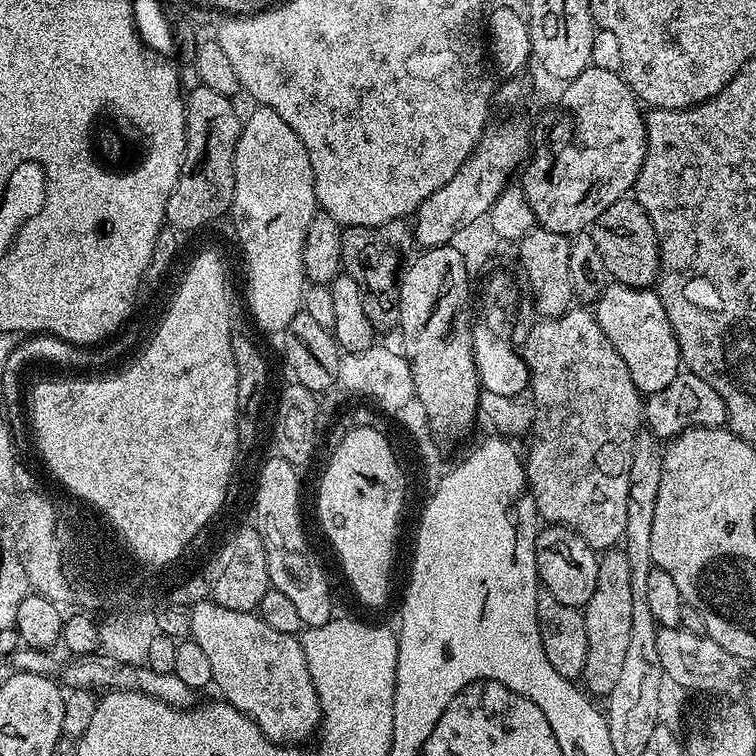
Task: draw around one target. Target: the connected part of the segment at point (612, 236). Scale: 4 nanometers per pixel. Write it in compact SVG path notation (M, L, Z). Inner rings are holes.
M625 198L614 202L614 206L606 206L592 223L590 231L594 246L598 246L598 254L602 254L602 262L615 283L631 288L652 288L657 283L660 275L658 234L654 234L646 210L642 210L635 198Z

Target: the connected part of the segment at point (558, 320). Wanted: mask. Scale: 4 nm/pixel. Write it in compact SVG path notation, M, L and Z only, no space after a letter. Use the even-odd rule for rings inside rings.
M573 306L561 316L537 319L537 324L524 336L522 355L529 370L530 395L536 403L536 413L532 430L527 437L528 456L526 452L526 471L528 488L536 503L536 511L541 521L552 526L569 528L585 540L588 545L597 550L612 550L624 539L627 522L627 500L630 494L631 459L634 456L635 438L642 428L642 394L634 386L634 378L630 378L630 370L626 370L626 362L622 362L622 354L610 346L610 338L602 334L602 326L598 326L595 315L587 307Z

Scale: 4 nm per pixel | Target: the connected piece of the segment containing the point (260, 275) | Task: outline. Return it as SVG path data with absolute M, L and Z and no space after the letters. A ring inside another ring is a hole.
M260 106L255 109L243 121L240 129L240 137L238 138L238 146L236 147L236 157L232 165L234 166L234 198L236 199L236 220L239 221L239 228L244 244L247 245L248 256L243 263L248 268L248 308L252 311L252 316L256 319L256 324L264 332L283 333L286 326L290 326L290 318L294 318L294 314L302 311L304 303L304 292L306 289L306 281L304 278L304 267L302 266L302 246L306 242L306 230L310 226L310 222L318 214L318 205L316 203L316 187L314 186L314 174L310 166L310 154L306 154L306 146L302 146L302 138L298 138L298 134L294 134L294 130L290 130L290 126L286 126L286 122L282 122L282 118L278 118L278 114L274 110Z

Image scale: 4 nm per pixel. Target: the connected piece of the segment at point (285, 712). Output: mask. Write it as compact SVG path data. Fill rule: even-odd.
M197 600L191 605L190 611L186 616L186 625L190 631L191 639L198 642L198 646L202 646L202 651L206 654L207 660L210 662L210 674L212 675L212 684L221 692L223 699L230 706L234 706L237 712L246 714L255 722L262 730L262 734L266 734L266 738L274 744L283 744L285 746L300 746L317 735L320 726L320 695L318 690L314 690L314 682L310 678L310 670L306 666L306 654L302 650L299 639L290 634L282 634L278 630L274 630L271 626L266 626L266 622L262 622L262 618L256 612L243 612L242 610L226 610L226 606L217 604L215 600Z

